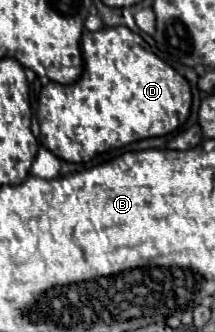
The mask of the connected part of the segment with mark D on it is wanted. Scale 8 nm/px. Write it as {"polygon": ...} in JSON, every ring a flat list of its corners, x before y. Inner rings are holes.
{"polygon":[[103,27,99,31,85,31,81,39,85,71,79,81,71,85,49,83,39,93,39,141,55,157,71,163,85,163,99,153,121,149,133,141,147,137,163,137,179,129,191,113,191,85,165,61,161,61,151,47,129,27]]}

